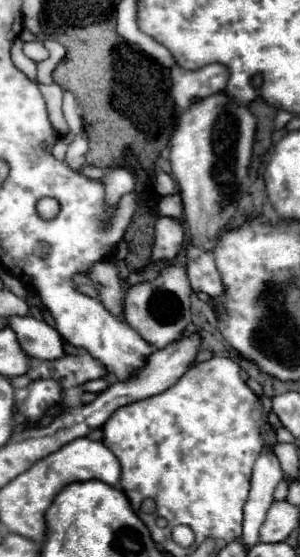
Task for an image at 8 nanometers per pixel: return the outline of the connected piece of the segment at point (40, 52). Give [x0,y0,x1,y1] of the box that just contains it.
[24,43,48,63]

